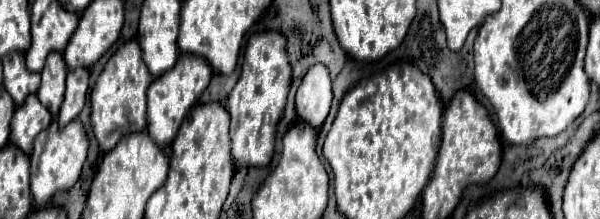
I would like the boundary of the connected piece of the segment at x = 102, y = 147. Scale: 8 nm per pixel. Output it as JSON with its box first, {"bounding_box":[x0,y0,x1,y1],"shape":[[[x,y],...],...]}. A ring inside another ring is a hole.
{"bounding_box":[91,41,151,151],"shape":[[[127,41],[117,53],[107,61],[101,71],[93,91],[91,91],[91,125],[93,135],[99,143],[99,151],[111,151],[123,135],[139,133],[145,129],[145,105],[147,105],[147,87],[151,83],[151,73],[143,63],[143,55],[139,51],[139,43]]]}

